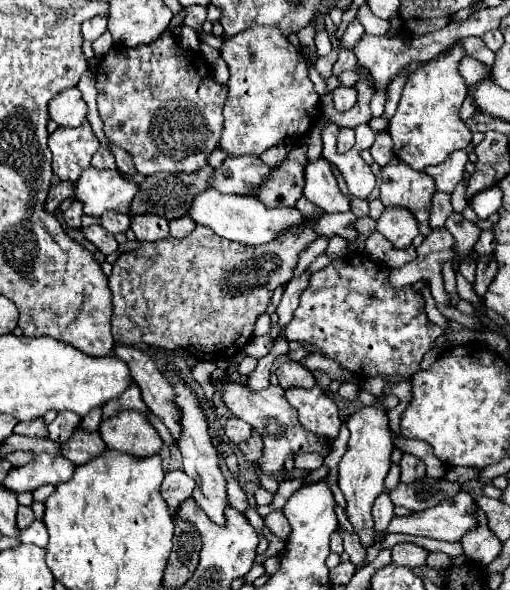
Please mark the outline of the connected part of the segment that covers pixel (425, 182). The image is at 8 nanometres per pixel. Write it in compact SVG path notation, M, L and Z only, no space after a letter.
M392 158L382 168L382 204L384 208L406 208L414 214L420 234L428 236L432 194L436 192L434 180L424 172L408 168L400 158Z

